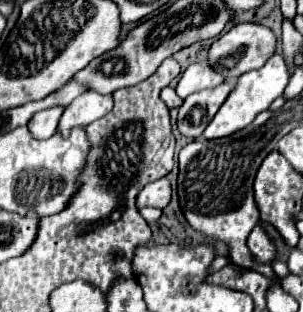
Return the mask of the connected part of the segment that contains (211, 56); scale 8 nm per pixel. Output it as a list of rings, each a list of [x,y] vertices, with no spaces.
[[[240,23],[234,25],[228,33],[224,33],[208,51],[208,61],[210,65],[222,73],[226,79],[236,81],[236,77],[252,71],[252,69],[260,69],[274,53],[276,53],[276,35],[264,27],[264,25],[256,25],[256,23]]]

